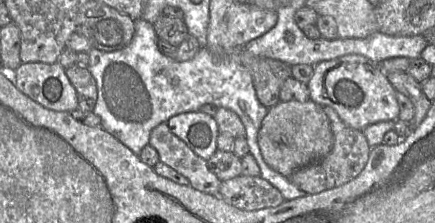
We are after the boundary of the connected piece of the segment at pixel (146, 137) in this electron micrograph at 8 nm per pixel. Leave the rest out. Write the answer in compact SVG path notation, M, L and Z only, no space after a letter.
M143 19L135 20L135 33L131 42L117 51L103 51L92 48L88 69L95 78L98 97L93 113L101 118L101 127L139 155L149 144L151 131L161 123L167 123L172 117L180 113L199 111L204 104L213 104L218 108L234 111L241 119L245 130L249 153L253 155L260 168L262 178L276 187L285 200L293 200L308 195L299 189L288 178L273 170L264 160L259 144L258 133L263 119L269 108L257 98L252 76L247 68L233 59L215 57L207 47L201 47L197 54L188 61L177 61L161 53L157 46L158 36L154 27Z

